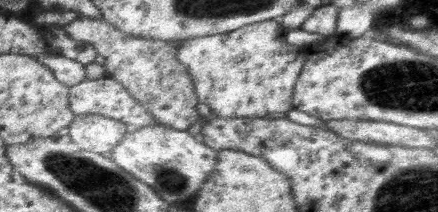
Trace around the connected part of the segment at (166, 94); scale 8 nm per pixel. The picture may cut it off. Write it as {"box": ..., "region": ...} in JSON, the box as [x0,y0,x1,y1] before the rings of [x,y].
{"box":[63,17,202,130],"region":[[[83,17],[63,27],[66,35],[73,40],[92,44],[98,54],[105,58],[105,76],[119,82],[123,89],[131,93],[131,98],[135,98],[160,124],[175,130],[186,130],[191,123],[202,117],[195,109],[201,103],[197,101],[189,71],[176,59],[179,41],[131,36],[117,30],[104,18]]]}

